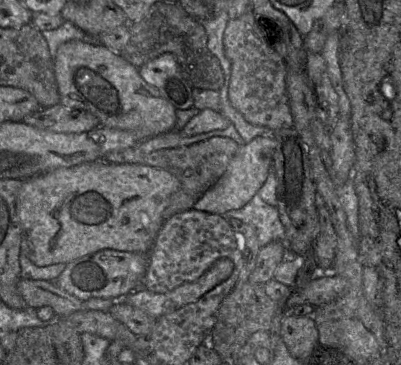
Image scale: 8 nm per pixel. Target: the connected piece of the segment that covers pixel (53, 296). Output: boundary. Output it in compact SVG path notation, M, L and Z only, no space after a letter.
M20 279L17 289L26 308L50 307L58 318L81 311L84 301L58 288L54 281Z

